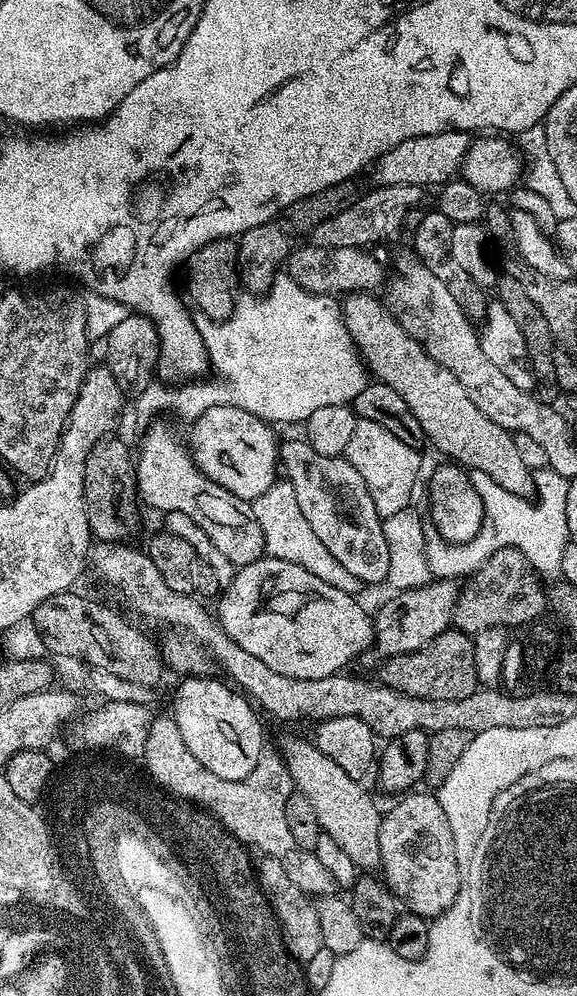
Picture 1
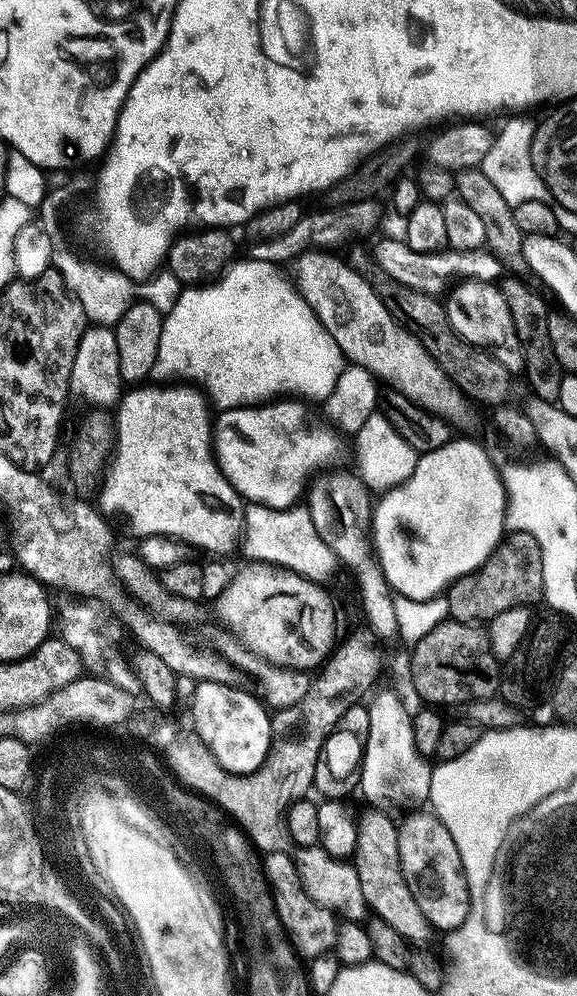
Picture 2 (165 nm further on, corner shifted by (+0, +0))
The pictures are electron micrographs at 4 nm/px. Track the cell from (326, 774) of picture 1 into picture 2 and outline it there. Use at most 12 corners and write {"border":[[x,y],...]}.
{"border":[[384,810],[358,820],[354,863],[368,911],[412,946],[434,929]]}

